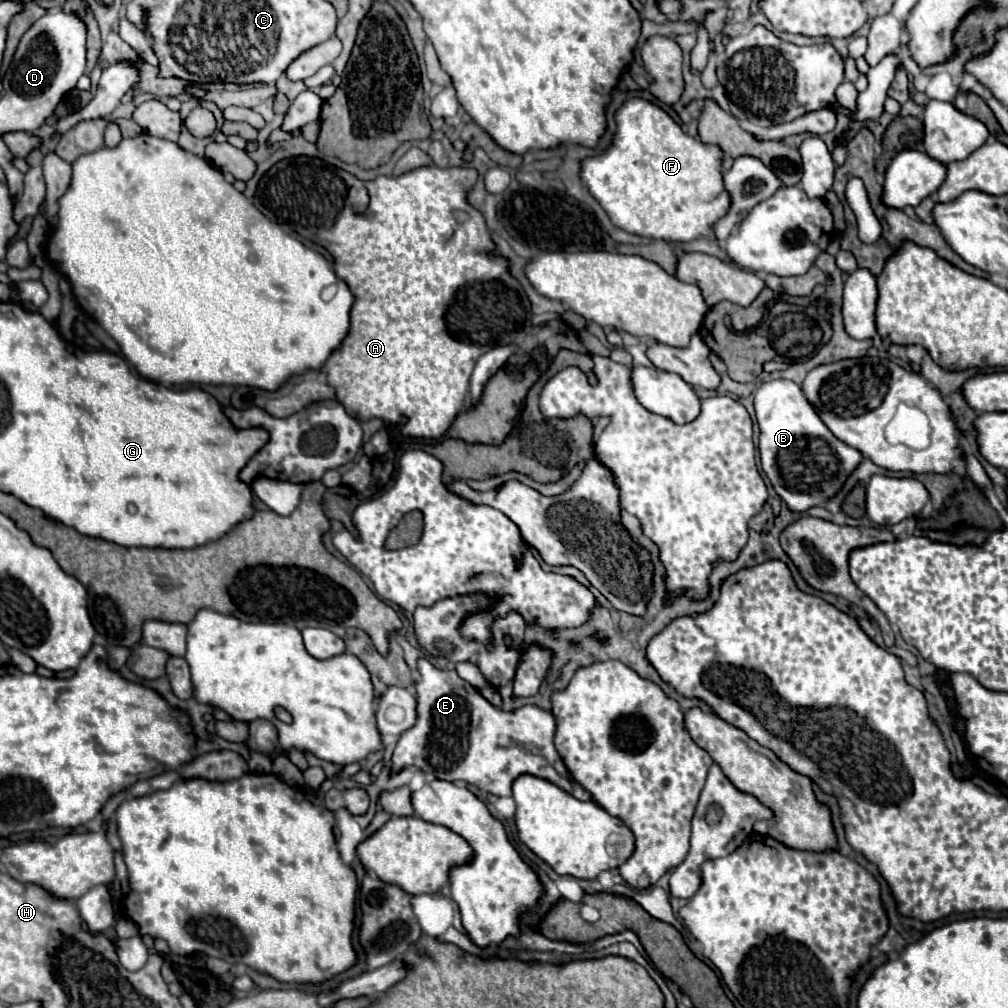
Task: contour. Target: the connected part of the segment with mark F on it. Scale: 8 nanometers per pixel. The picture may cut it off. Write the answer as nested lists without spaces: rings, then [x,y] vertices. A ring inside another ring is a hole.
[[[642,98],[626,100],[614,118],[618,130],[610,150],[582,162],[582,180],[590,194],[602,204],[610,220],[630,234],[666,242],[692,242],[698,236],[712,236],[714,224],[730,210],[730,196],[726,196],[720,170],[722,150],[688,136],[662,108]]]

